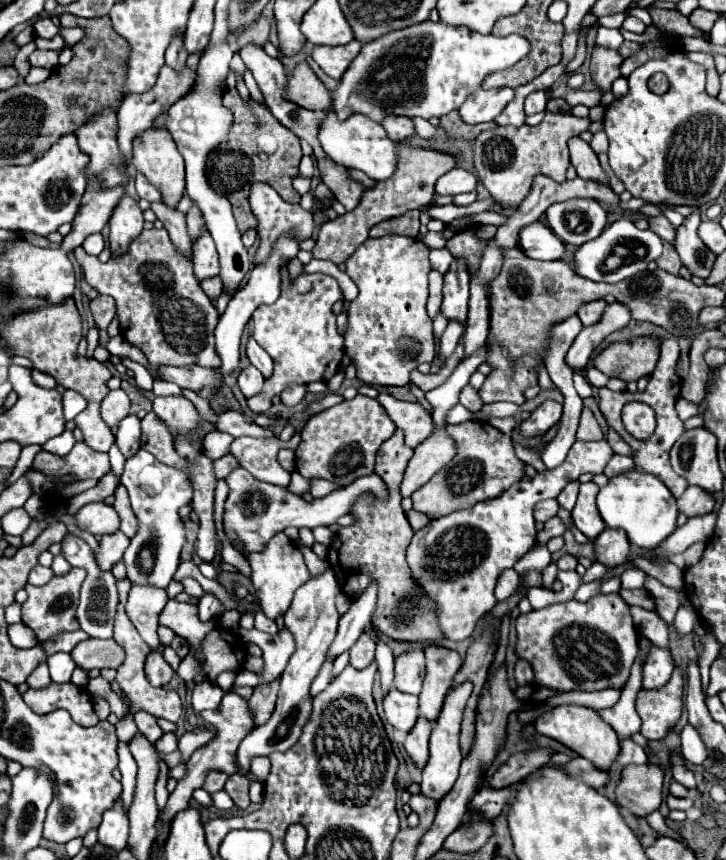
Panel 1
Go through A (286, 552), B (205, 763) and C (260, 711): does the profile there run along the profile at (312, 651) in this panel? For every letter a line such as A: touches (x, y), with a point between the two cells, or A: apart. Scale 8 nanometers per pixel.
A: touches (294, 593)
B: touches (237, 748)
C: touches (274, 705)

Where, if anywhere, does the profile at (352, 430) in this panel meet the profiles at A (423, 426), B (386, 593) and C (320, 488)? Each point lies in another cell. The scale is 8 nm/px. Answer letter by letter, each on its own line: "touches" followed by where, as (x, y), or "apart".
A: touches (386, 413)
B: touches (387, 438)
C: touches (325, 479)

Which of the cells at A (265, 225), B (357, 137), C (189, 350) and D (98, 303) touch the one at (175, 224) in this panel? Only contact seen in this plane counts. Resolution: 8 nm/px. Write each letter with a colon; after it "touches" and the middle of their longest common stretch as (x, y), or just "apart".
A: apart
B: apart
C: touches (174, 245)
D: apart

